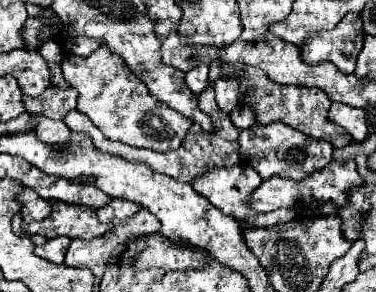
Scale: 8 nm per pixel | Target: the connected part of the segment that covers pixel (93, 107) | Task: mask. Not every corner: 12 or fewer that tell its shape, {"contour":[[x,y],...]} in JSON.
{"contour":[[100,45],[68,55],[76,109],[110,141],[178,149],[192,121]]}

